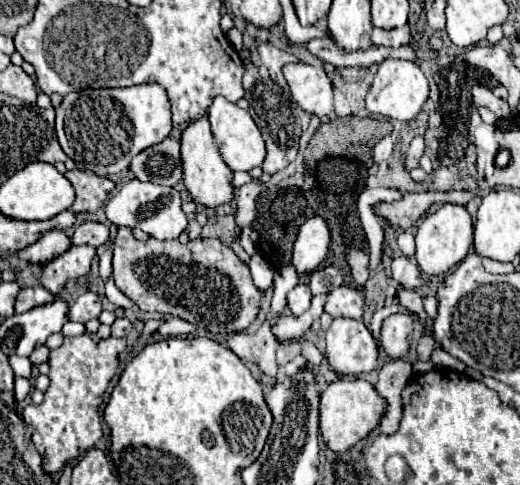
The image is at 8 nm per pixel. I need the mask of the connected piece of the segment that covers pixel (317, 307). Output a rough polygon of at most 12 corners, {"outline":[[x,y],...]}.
{"outline":[[325,294],[301,316],[281,314],[271,326],[279,342],[297,342],[323,314]]}

